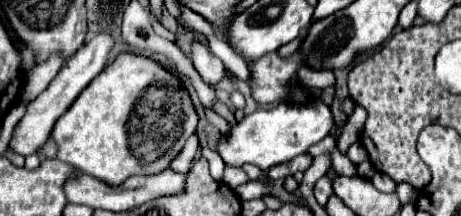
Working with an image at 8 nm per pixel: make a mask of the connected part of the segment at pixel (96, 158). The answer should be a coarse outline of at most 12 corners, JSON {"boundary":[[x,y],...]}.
{"boundary":[[119,53],[51,137],[121,185],[167,169],[199,115],[173,73]]}

